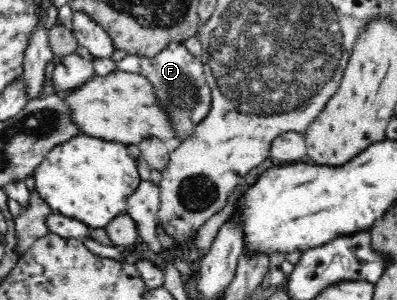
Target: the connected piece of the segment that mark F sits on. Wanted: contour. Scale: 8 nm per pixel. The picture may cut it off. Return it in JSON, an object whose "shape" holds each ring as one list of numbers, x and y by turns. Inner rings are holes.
{"shape":[[172,41,164,50,160,50,152,58,127,55,118,61,118,69,141,74,154,87,156,103,162,108,162,113,168,115,170,129,178,142,185,141,194,129,206,118,211,110,211,88,205,79,204,66,201,59,194,56,183,41]]}

